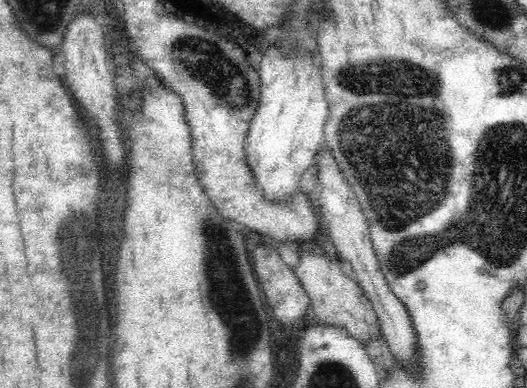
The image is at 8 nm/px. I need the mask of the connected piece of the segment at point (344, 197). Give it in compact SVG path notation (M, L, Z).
M329 149L318 154L315 161L318 172L318 186L316 190L316 207L320 214L320 222L323 222L329 230L331 242L333 242L339 258L347 261L355 271L359 286L364 291L367 299L372 302L380 322L380 330L385 337L390 352L394 355L397 366L400 368L419 368L419 346L415 329L412 327L411 317L406 306L391 292L384 274L381 272L375 249L373 248L367 217L357 204L357 198L353 196L347 179L343 176L335 157Z

